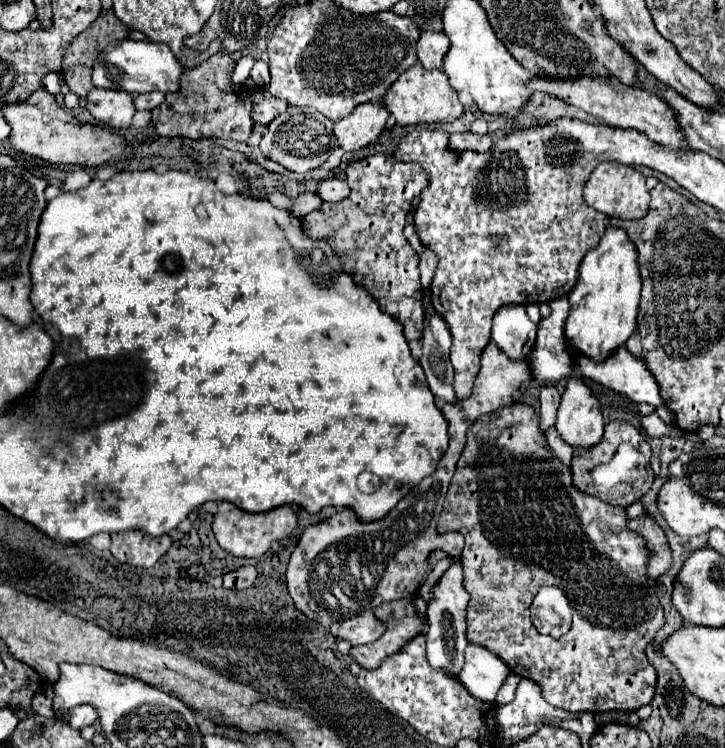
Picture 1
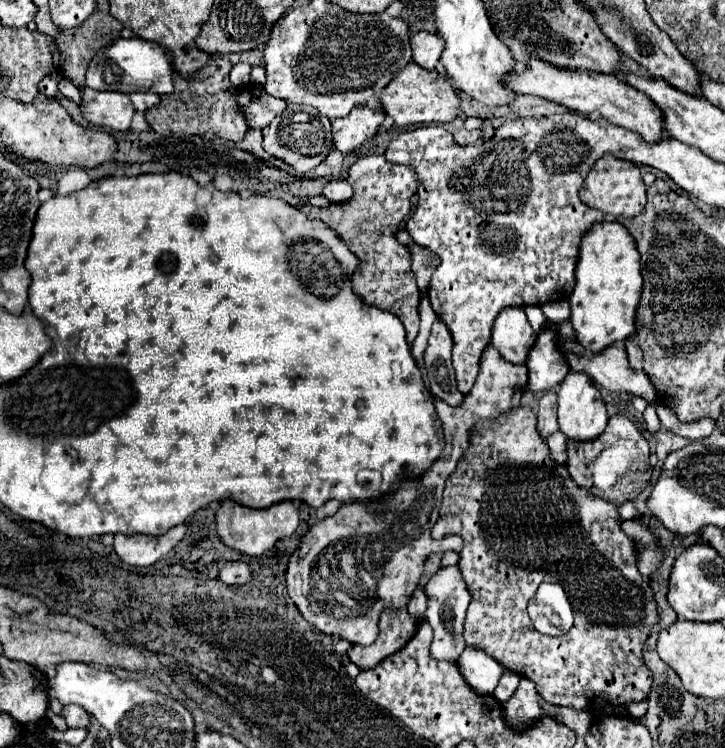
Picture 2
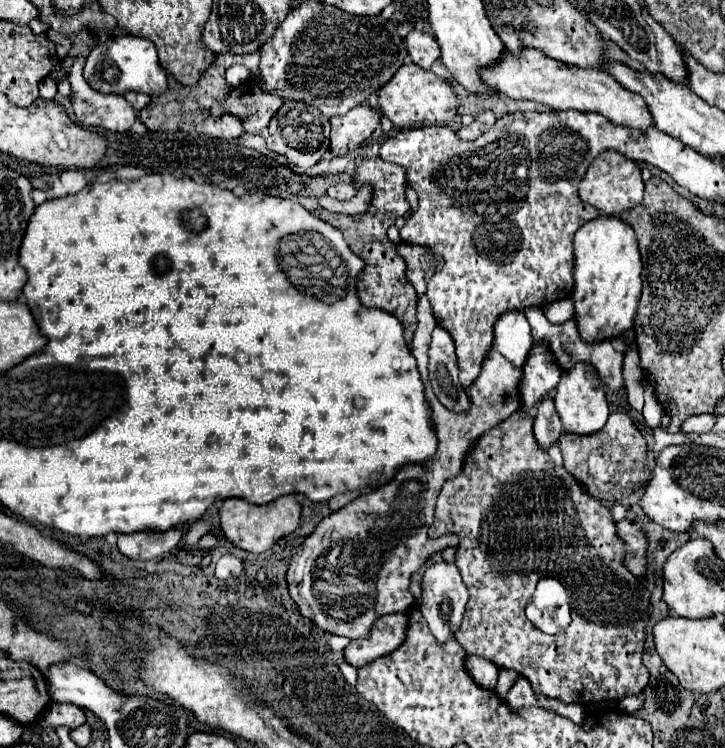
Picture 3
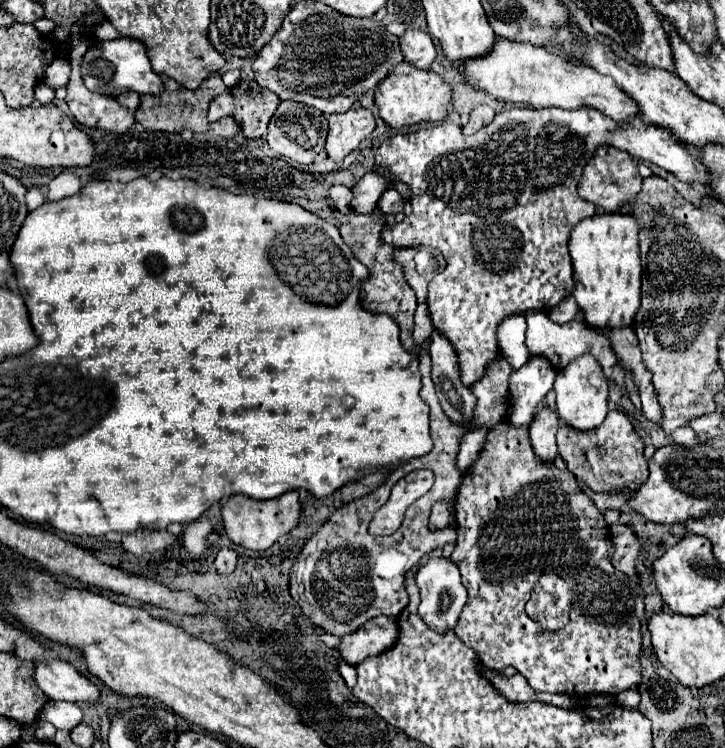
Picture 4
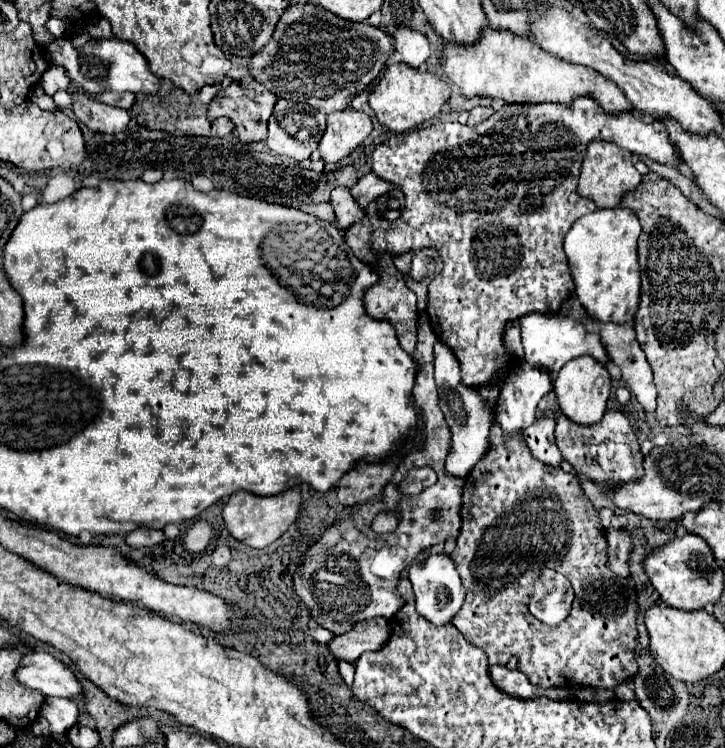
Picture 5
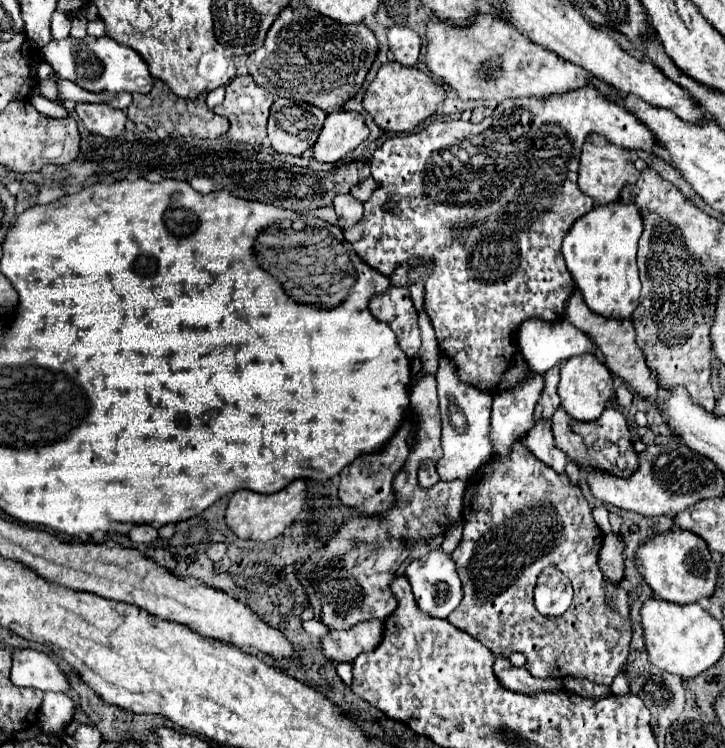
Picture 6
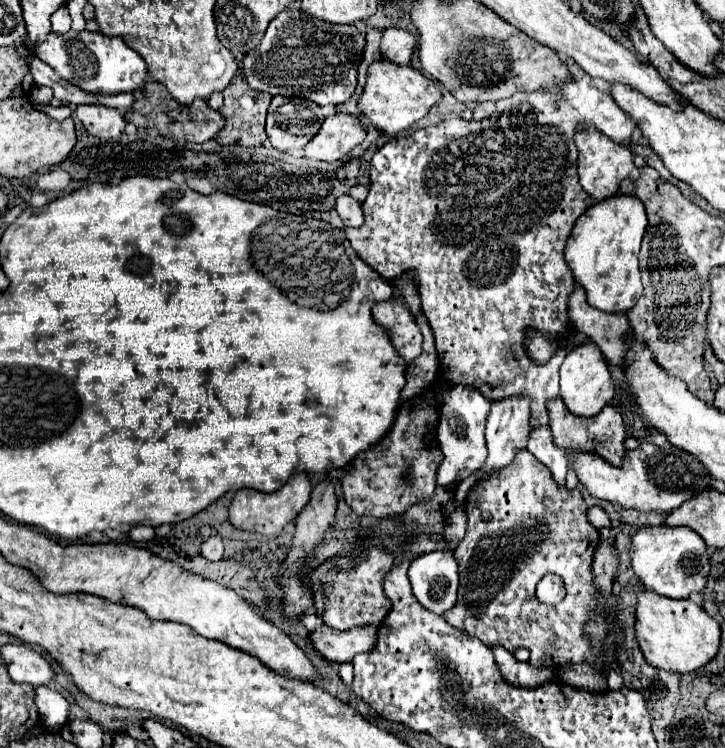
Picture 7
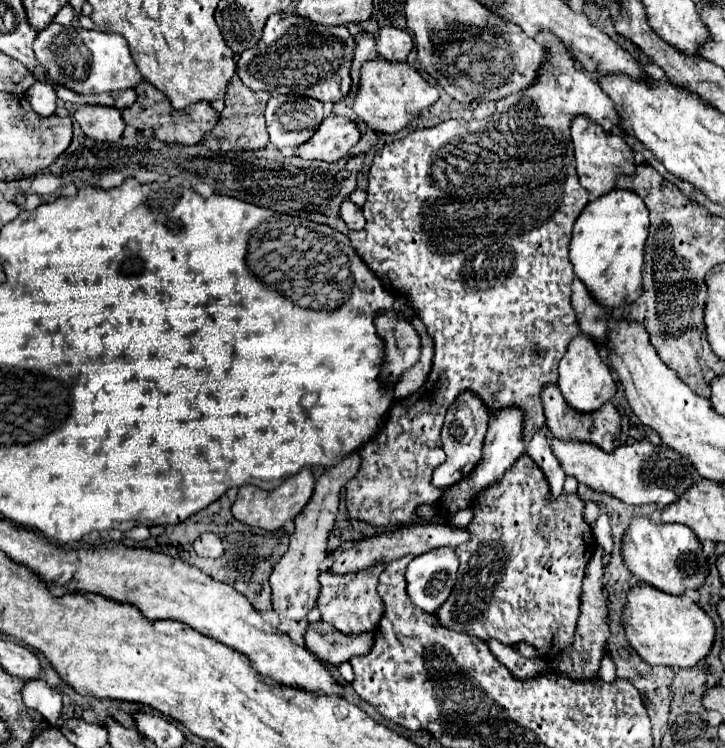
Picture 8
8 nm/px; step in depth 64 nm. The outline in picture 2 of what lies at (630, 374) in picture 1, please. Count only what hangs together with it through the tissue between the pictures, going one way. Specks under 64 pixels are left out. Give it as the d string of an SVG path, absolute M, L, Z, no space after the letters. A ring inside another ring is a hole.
M562 322L558 326L558 336L560 336L560 348L562 352L566 354L566 360L572 368L572 372L586 372L598 386L610 390L610 392L628 392L632 396L640 396L644 398L646 402L658 402L658 394L656 394L656 388L654 384L650 382L648 374L644 374L642 370L636 372L630 362L628 362L628 354L622 346L612 346L612 348L606 348L604 352L600 354L592 354L588 352L586 348L580 348L580 344L576 342L574 338L574 332L570 328L570 322Z

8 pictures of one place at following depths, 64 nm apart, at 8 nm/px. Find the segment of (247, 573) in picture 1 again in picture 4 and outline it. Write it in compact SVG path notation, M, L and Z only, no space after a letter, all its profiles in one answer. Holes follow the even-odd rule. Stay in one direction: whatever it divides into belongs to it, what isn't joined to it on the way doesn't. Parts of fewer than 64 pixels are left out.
M222 548L214 560L214 566L216 566L216 572L218 574L228 574L228 572L234 572L236 568L236 560L238 560L238 554L234 550L228 550L228 548Z

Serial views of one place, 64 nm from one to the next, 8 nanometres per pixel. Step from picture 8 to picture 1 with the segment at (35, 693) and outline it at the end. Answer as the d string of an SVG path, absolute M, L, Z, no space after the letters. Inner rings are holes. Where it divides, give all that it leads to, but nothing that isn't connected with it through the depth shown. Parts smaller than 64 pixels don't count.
M88 704L72 708L68 714L70 714L70 726L76 728L76 730L80 730L84 726L90 726L90 724L94 724L98 720L98 712Z

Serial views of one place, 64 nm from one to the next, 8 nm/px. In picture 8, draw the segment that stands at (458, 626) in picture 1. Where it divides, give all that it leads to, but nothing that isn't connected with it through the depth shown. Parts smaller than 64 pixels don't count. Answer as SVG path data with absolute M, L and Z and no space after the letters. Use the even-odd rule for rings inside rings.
M436 548L416 556L406 570L408 596L424 612L438 612L456 584L458 560L452 548Z

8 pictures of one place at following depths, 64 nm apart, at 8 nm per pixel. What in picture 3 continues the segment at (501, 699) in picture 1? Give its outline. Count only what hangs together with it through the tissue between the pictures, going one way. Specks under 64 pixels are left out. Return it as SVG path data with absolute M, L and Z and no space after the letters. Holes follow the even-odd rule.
M502 670L500 672L500 678L498 678L498 684L496 684L496 692L500 698L504 698L508 694L508 690L512 688L512 682L518 678L518 674L514 670Z

